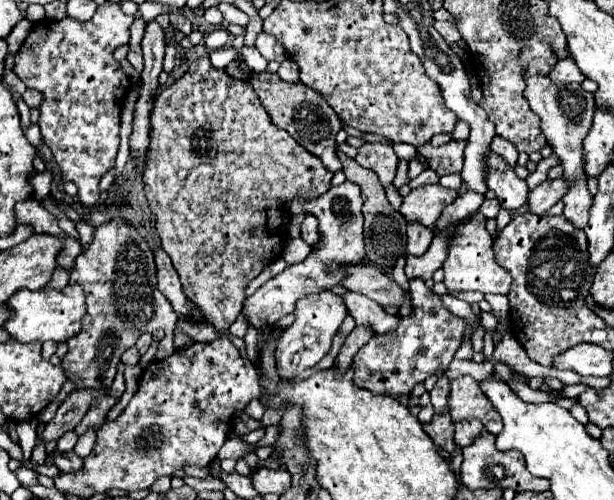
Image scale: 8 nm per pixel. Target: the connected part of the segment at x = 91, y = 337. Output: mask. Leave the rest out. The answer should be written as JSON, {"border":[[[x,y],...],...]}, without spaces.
{"border":[[[112,219],[96,227],[94,241],[76,257],[70,283],[82,285],[88,295],[88,313],[82,319],[82,331],[68,341],[70,349],[62,359],[66,377],[72,379],[78,389],[108,389],[114,381],[120,355],[132,347],[142,333],[164,329],[170,343],[178,315],[174,315],[170,301],[156,287],[156,263],[150,247],[144,237],[122,219]]]}

